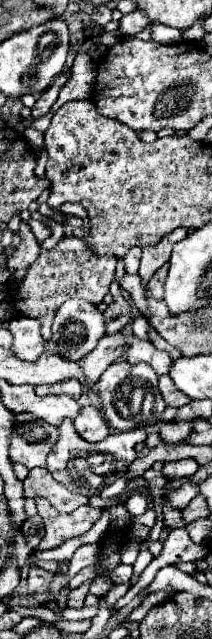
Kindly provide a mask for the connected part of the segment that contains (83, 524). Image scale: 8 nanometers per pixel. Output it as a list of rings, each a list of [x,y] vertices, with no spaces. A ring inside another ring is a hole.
[[[36,499],[38,513],[42,515],[42,519],[46,519],[44,521],[46,523],[46,535],[44,535],[42,543],[40,543],[40,549],[56,549],[66,539],[72,539],[76,535],[84,535],[100,519],[98,509],[92,509],[88,505],[78,507],[74,513],[60,515],[60,513],[56,513],[52,509],[46,509],[50,505],[44,505],[44,503],[48,503],[48,501]]]

